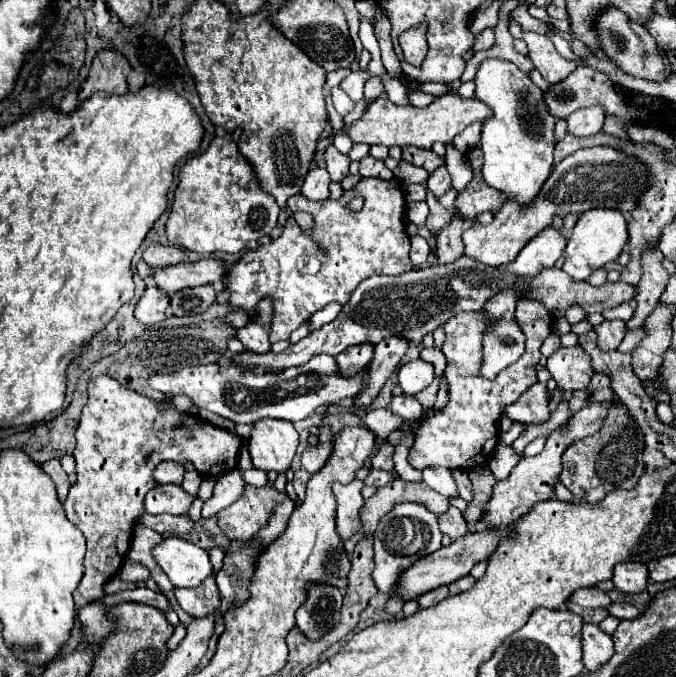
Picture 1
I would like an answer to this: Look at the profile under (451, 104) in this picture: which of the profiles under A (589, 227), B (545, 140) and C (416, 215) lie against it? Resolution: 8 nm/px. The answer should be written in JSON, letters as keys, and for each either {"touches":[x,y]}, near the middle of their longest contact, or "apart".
{"A":"apart","B":{"touches":[487,106]},"C":"apart"}

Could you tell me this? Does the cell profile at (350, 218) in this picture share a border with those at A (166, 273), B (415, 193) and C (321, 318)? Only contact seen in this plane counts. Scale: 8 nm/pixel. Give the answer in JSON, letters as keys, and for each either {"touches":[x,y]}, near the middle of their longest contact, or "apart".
{"A":{"touches":[224,275]},"B":{"touches":[403,195]},"C":{"touches":[325,306]}}

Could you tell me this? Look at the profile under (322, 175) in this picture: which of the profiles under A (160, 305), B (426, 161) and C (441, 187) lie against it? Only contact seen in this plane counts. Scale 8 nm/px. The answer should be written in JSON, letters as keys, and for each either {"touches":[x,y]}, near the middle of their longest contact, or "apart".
{"A":"apart","B":"apart","C":"apart"}

